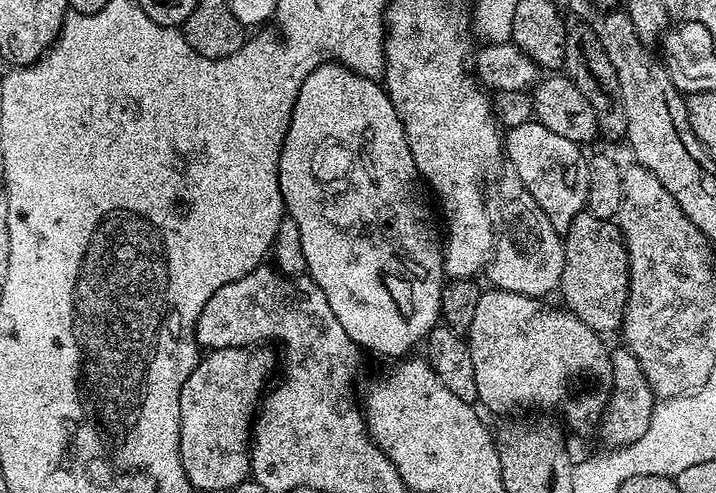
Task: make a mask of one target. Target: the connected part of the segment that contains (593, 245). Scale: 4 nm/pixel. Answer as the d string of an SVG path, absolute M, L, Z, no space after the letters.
M587 210L580 212L562 236L564 242L564 265L560 275L558 296L561 296L563 307L572 312L590 330L607 334L621 327L624 323L624 307L628 301L628 251L619 223L594 218Z

